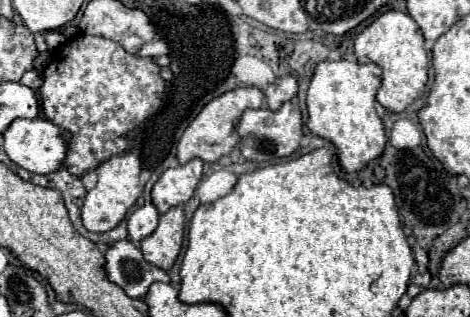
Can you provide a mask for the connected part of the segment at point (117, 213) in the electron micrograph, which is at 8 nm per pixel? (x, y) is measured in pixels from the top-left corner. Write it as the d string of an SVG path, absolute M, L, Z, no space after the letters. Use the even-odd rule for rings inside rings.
M133 152L125 156L113 156L97 168L97 186L91 192L87 192L85 204L81 208L81 220L89 232L109 232L127 216L129 208L141 196L139 172L141 162Z

